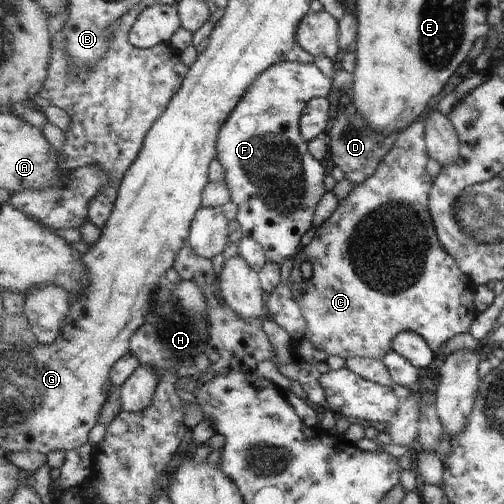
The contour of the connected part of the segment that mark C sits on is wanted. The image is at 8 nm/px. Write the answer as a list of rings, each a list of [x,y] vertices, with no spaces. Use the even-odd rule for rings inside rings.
[[[418,120],[403,131],[391,152],[380,164],[380,172],[356,185],[349,198],[344,198],[335,214],[315,231],[311,242],[292,266],[291,294],[307,320],[305,338],[327,355],[383,360],[392,350],[394,338],[411,330],[419,333],[436,355],[443,346],[461,333],[469,333],[480,310],[475,304],[478,285],[459,268],[458,261],[445,248],[438,236],[430,211],[430,192],[434,178],[427,172],[430,153],[426,145],[426,124]],[[310,262],[312,278],[305,280],[301,264]]]

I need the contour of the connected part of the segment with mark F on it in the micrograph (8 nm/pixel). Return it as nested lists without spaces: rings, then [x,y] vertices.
[[[278,62],[257,76],[219,132],[216,160],[222,165],[225,184],[231,191],[231,202],[237,204],[235,219],[244,236],[257,240],[263,246],[269,261],[279,266],[283,266],[287,258],[295,256],[303,236],[313,226],[319,202],[328,192],[325,190],[327,170],[311,154],[308,142],[302,135],[301,122],[307,103],[314,98],[332,98],[333,92],[333,82],[315,64]]]

